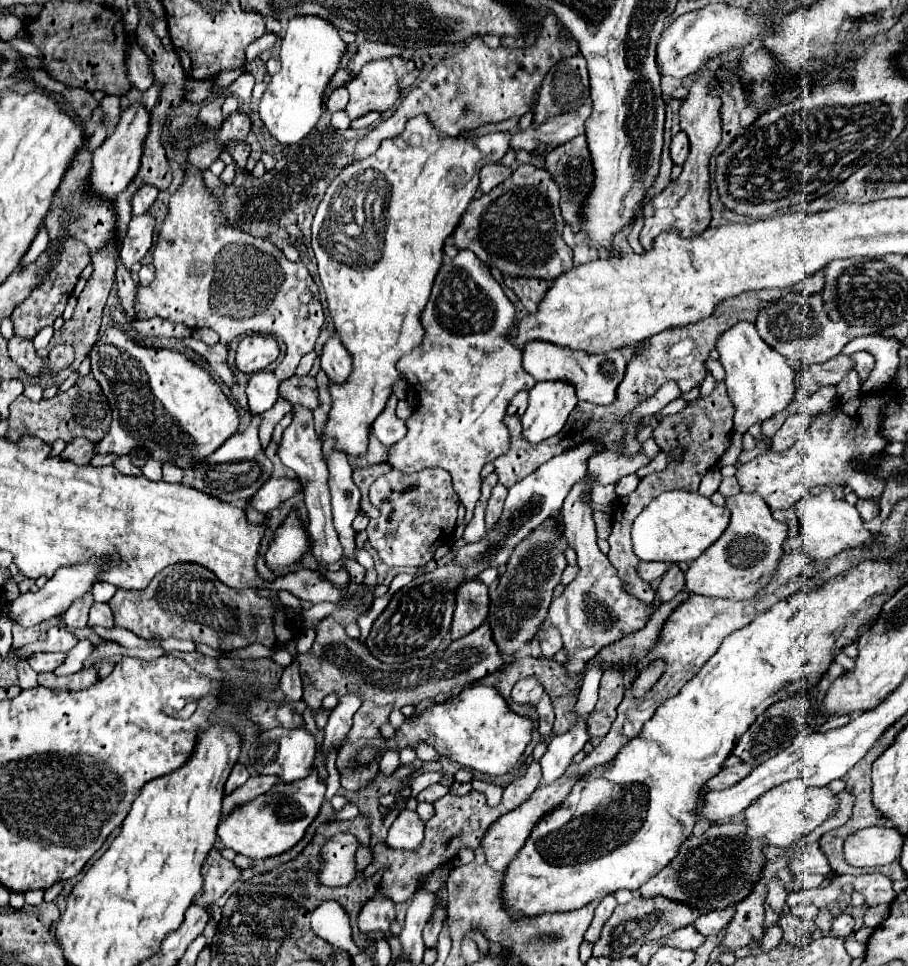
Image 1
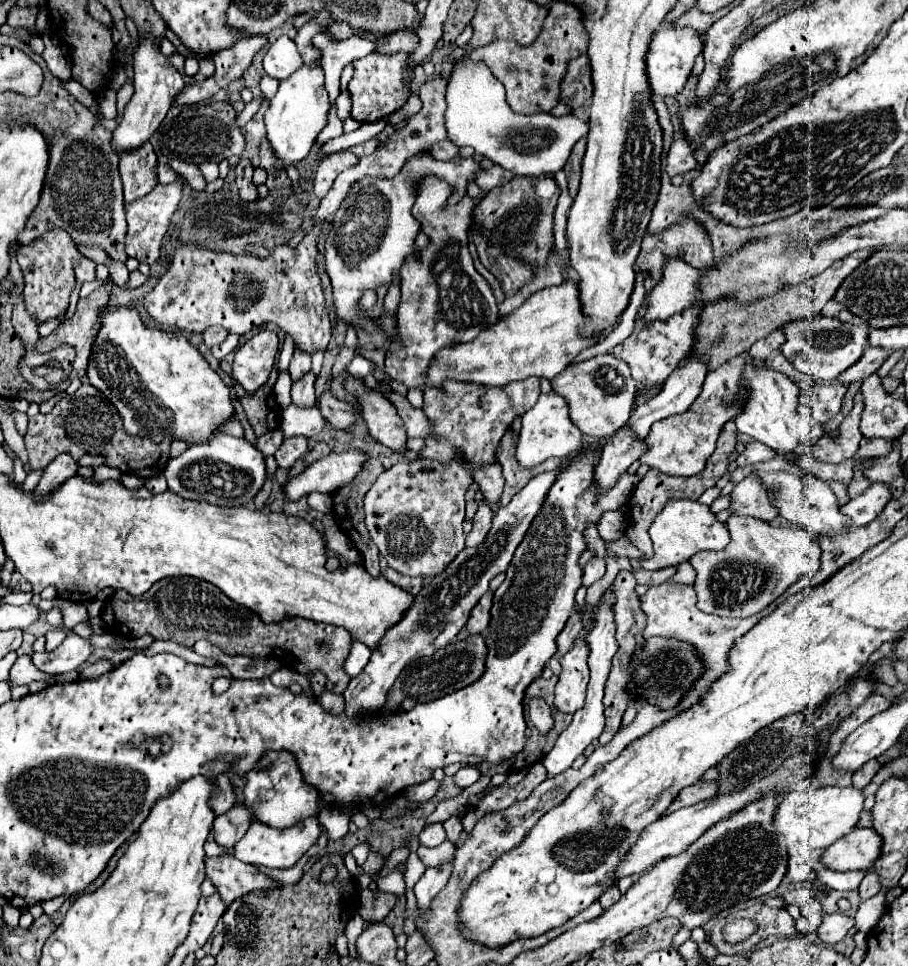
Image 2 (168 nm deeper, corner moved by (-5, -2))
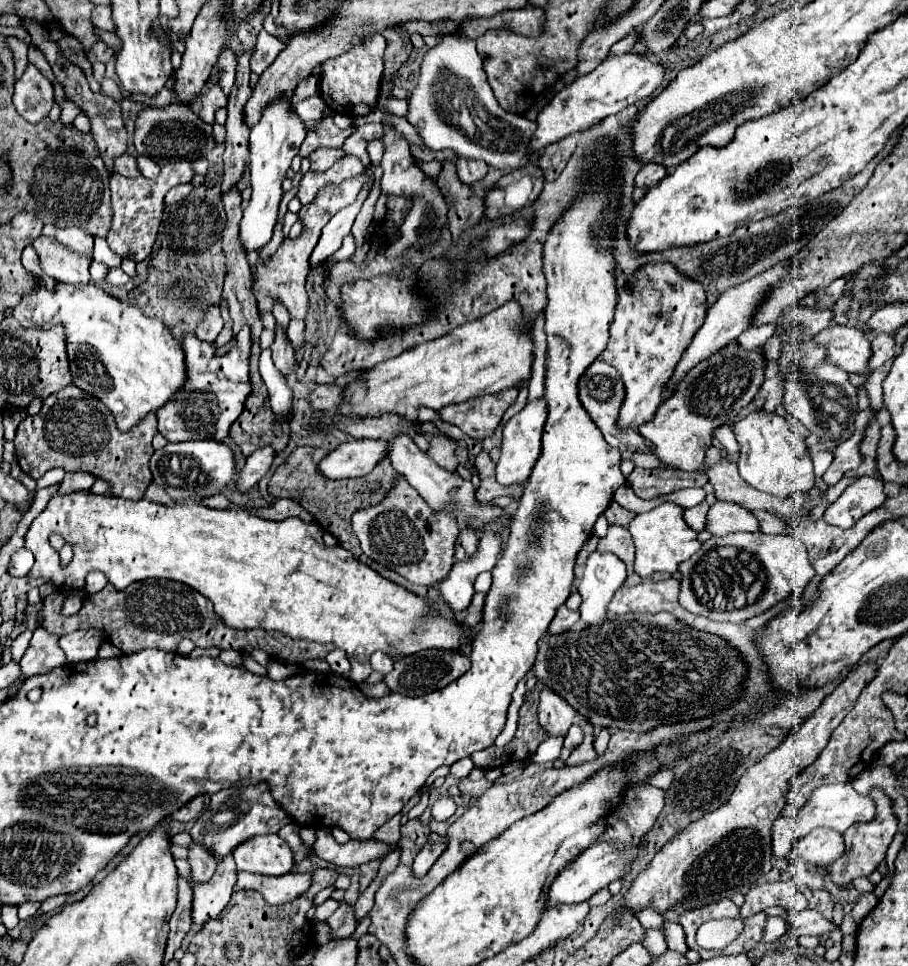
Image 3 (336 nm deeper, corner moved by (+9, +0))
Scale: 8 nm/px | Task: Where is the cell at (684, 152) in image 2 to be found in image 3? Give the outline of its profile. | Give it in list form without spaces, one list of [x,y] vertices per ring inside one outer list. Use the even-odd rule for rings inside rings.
[[[647,163],[643,165],[643,169],[639,171],[639,175],[635,177],[635,187],[651,187],[651,185],[657,185],[663,177],[667,175],[667,169],[659,163]]]

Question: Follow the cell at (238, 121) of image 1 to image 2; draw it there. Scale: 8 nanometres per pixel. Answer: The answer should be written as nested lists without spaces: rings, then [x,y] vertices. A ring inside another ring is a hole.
[[[211,101],[207,105],[187,107],[173,119],[165,121],[159,127],[159,147],[169,159],[201,165],[203,161],[219,163],[221,159],[241,155],[245,149],[245,139],[235,125],[235,109],[227,101]]]

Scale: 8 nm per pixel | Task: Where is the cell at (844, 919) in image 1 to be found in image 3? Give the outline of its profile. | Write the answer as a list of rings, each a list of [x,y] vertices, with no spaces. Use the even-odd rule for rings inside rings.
[[[805,909],[803,915],[789,911],[789,921],[787,923],[791,925],[793,931],[799,931],[799,935],[825,935],[835,927],[833,921],[825,919],[815,909]]]

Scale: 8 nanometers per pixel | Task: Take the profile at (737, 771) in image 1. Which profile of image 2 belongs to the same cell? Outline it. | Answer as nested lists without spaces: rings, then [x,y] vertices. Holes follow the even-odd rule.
[[[699,781],[699,783],[693,783],[691,787],[685,787],[677,797],[675,801],[667,807],[667,811],[663,815],[669,815],[681,807],[689,807],[689,805],[695,805],[699,801],[705,801],[705,799],[711,799],[713,793],[717,789],[717,783],[715,781]]]

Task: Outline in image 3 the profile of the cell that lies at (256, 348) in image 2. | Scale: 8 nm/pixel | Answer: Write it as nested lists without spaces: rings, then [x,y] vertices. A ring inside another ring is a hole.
[[[243,325],[237,333],[237,343],[227,355],[215,357],[215,347],[211,343],[199,341],[195,335],[187,335],[183,341],[185,363],[187,363],[187,383],[185,387],[157,411],[159,431],[171,443],[193,441],[193,439],[217,439],[223,441],[229,433],[233,421],[241,415],[247,395],[251,393],[249,357],[251,357],[251,327]]]

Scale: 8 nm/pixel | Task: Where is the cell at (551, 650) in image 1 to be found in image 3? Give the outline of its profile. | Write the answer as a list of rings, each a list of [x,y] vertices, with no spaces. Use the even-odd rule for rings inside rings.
[[[561,605],[557,609],[557,615],[553,617],[551,625],[549,625],[549,635],[559,635],[563,631],[567,631],[569,627],[573,627],[579,621],[579,613],[577,611],[569,611],[565,605]]]

